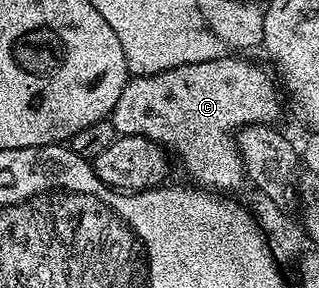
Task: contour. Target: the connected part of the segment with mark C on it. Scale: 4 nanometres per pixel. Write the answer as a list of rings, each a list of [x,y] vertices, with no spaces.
[[[222,56],[199,64],[183,64],[158,74],[130,77],[123,92],[119,92],[111,115],[118,135],[141,134],[164,146],[170,155],[185,154],[188,181],[210,192],[237,190],[247,181],[237,151],[237,131],[242,126],[276,123],[281,106],[283,110],[278,87],[268,69],[260,70],[245,56],[229,57],[233,58]]]

